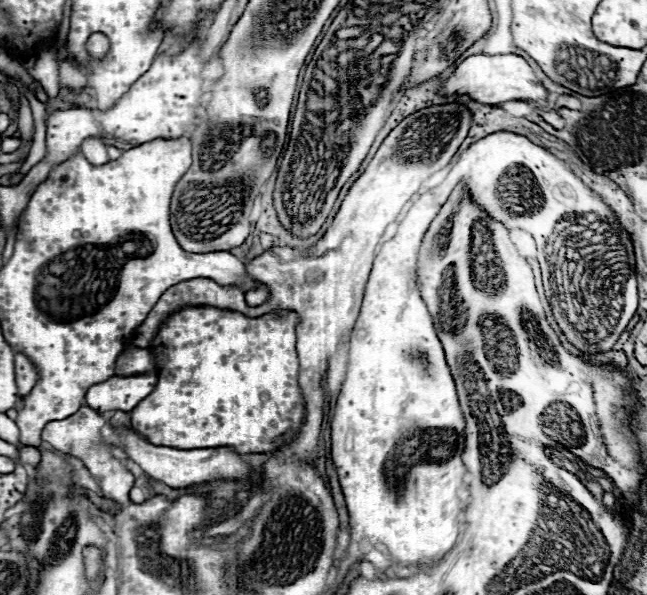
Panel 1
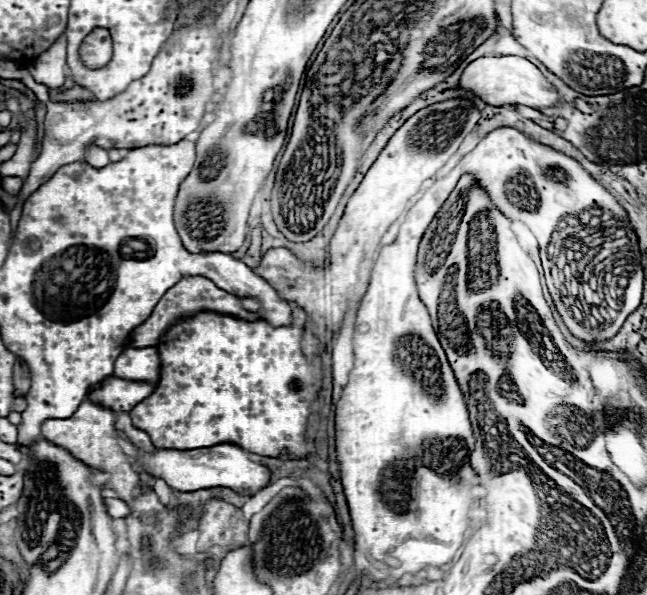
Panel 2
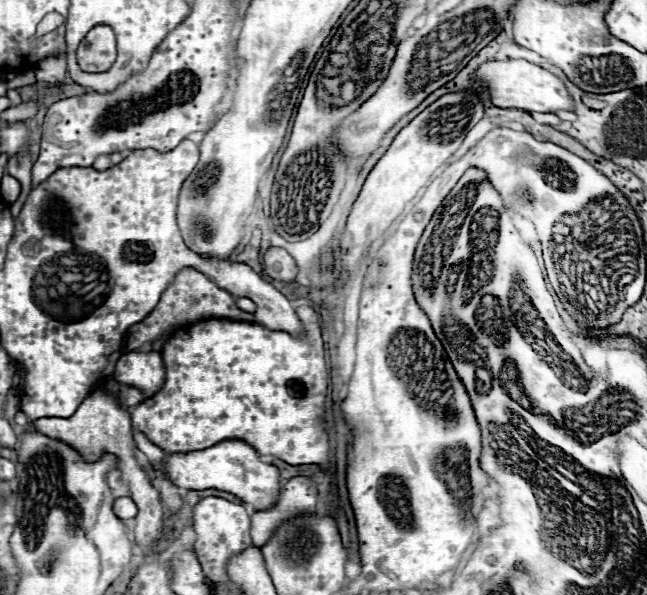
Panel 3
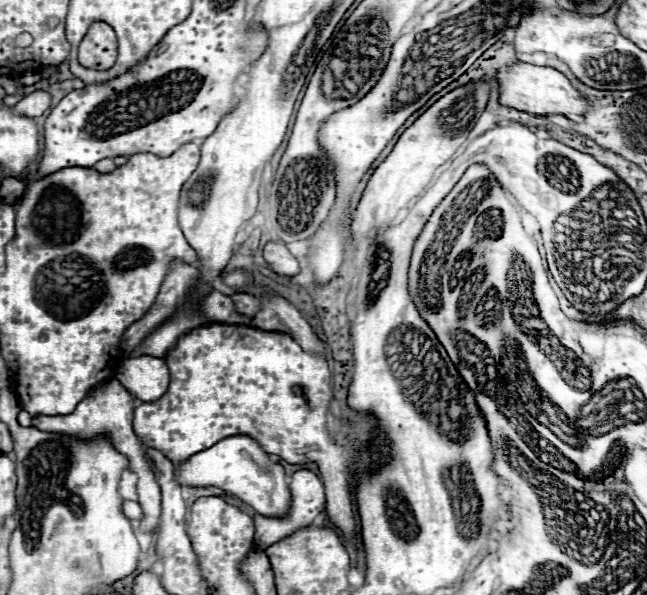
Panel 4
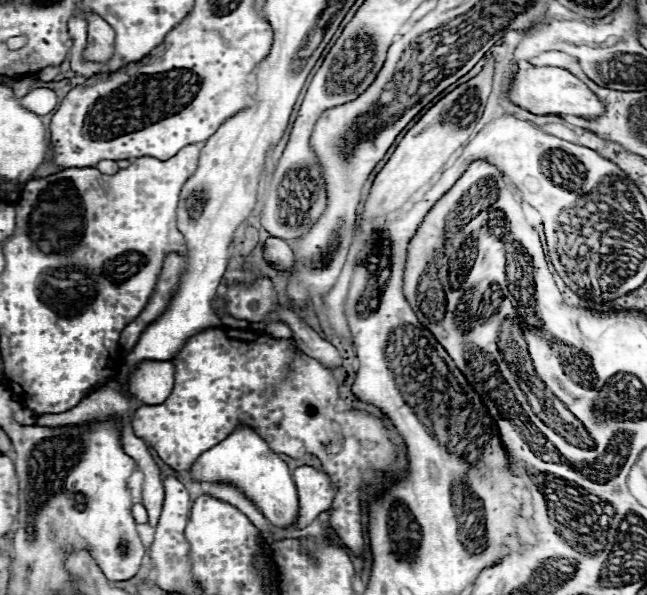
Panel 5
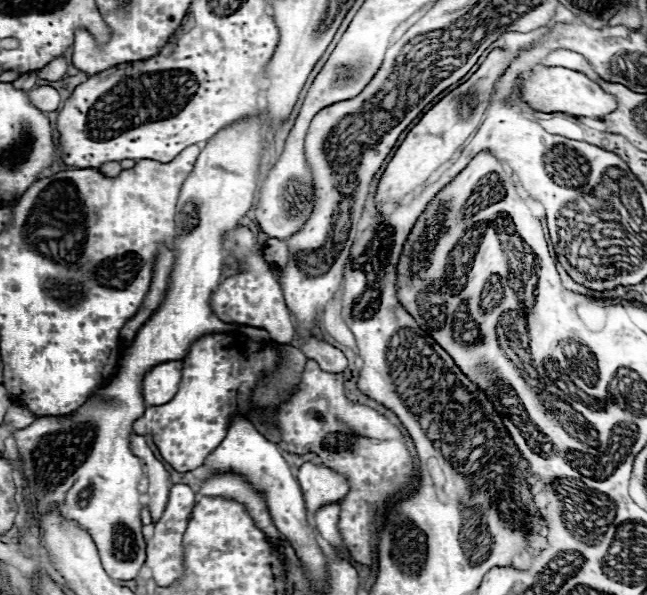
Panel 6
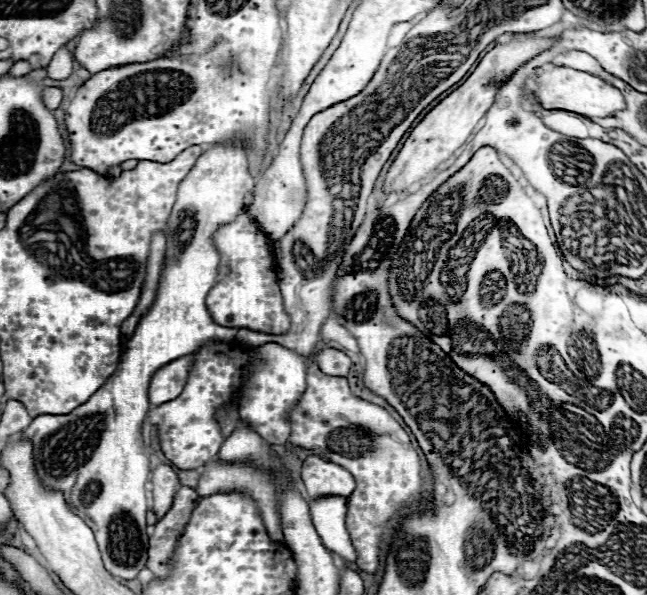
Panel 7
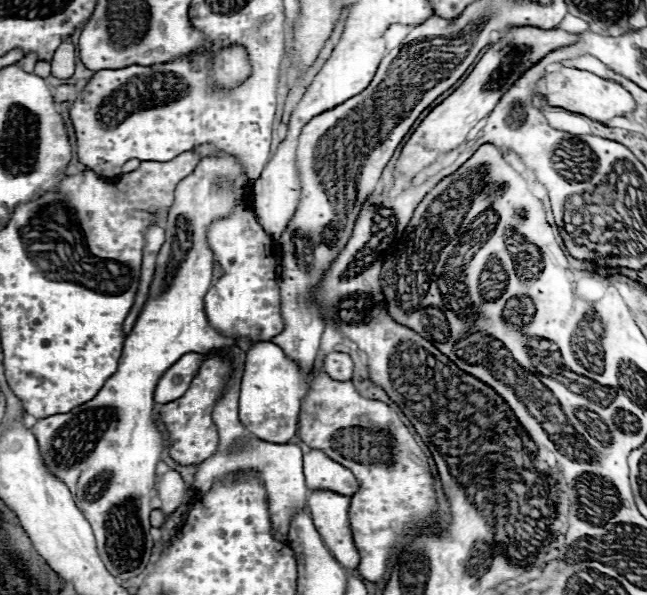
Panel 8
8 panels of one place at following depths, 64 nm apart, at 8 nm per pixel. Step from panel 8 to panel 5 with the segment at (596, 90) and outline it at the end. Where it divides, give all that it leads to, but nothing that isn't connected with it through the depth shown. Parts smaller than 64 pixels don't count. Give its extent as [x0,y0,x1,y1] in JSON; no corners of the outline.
[508,66,604,116]

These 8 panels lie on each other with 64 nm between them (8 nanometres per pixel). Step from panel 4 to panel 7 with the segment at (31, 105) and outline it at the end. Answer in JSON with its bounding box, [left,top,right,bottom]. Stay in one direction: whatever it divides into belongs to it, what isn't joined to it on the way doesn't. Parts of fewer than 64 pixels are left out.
[42,88,62,110]

